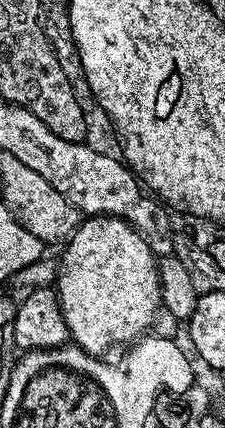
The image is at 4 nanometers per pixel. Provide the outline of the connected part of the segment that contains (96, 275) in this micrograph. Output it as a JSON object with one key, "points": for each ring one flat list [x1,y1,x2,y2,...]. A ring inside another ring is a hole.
{"points":[[89,216,88,218,82,219,81,225,77,227,73,235,69,237,64,248,65,253,61,256,61,268,59,264,59,271,55,276,55,291,59,298,59,306,63,310,63,318,69,327,72,343,76,345,76,347,83,348,93,356,101,358,106,355,104,352,107,351,108,348,113,348,116,344,125,344,124,346,132,345,152,329,149,327,152,326,153,319,157,316,157,311,160,313,163,308,161,302,159,260,158,257,154,256,151,246,147,246,147,242,143,242,143,238,140,234,137,233,126,220,121,219,119,216]]}

